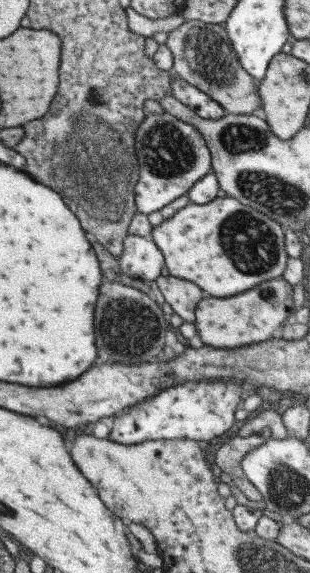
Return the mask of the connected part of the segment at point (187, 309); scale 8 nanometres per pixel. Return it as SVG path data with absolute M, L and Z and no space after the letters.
M158 276L155 279L164 301L170 305L173 312L181 317L184 322L194 321L194 307L202 299L202 291L184 279L171 276Z

